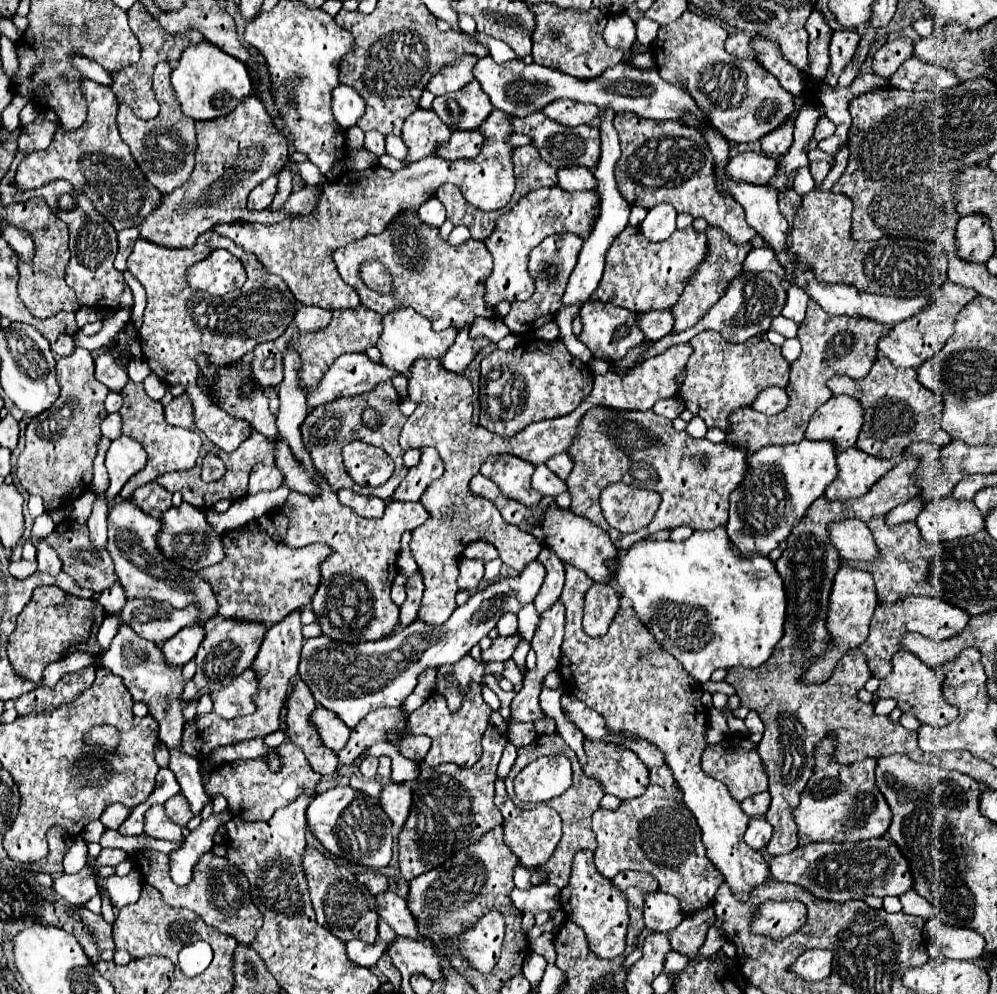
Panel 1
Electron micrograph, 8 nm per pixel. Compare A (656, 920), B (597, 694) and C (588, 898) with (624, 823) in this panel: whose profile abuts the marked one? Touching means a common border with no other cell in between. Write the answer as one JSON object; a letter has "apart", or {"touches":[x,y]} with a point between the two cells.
{"A":{"touches":[676,899]},"B":{"touches":[666,765]},"C":{"touches":[598,870]}}

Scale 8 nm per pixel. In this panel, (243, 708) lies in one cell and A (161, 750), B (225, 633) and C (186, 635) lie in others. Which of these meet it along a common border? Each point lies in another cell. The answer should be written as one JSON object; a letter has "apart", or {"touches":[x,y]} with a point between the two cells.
{"A":"apart","B":{"touches":[230,680]},"C":"apart"}

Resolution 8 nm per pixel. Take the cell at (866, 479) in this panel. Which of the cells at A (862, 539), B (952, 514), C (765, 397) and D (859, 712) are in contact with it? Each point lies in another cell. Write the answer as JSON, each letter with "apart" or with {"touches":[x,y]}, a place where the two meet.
{"A":"apart","B":"apart","C":"apart","D":{"touches":[861,495]}}

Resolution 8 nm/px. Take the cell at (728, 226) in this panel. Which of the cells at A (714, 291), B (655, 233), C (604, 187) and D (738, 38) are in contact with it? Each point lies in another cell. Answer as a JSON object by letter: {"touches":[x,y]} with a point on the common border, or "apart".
{"A":{"touches":[727,235]},"B":{"touches":[665,202]},"C":{"touches":[617,163]},"D":"apart"}

